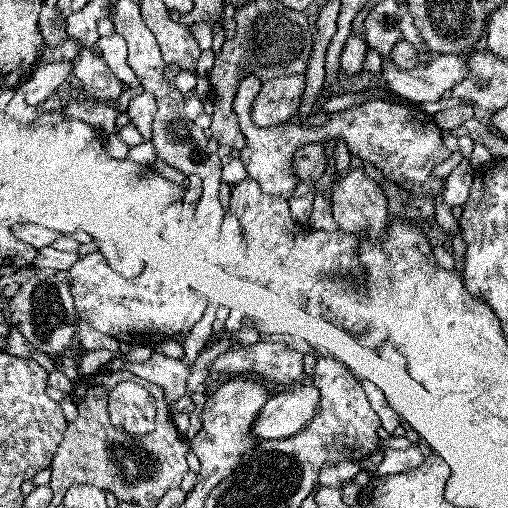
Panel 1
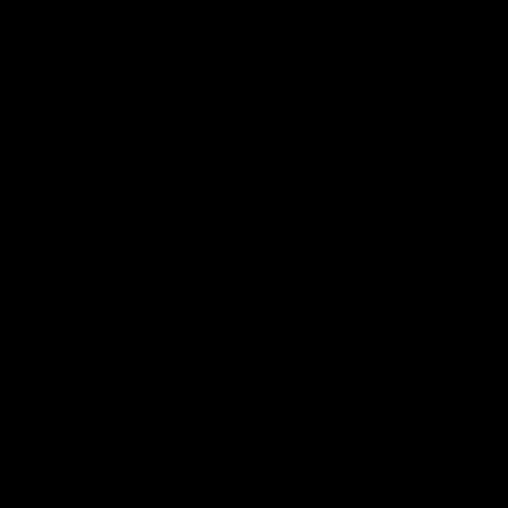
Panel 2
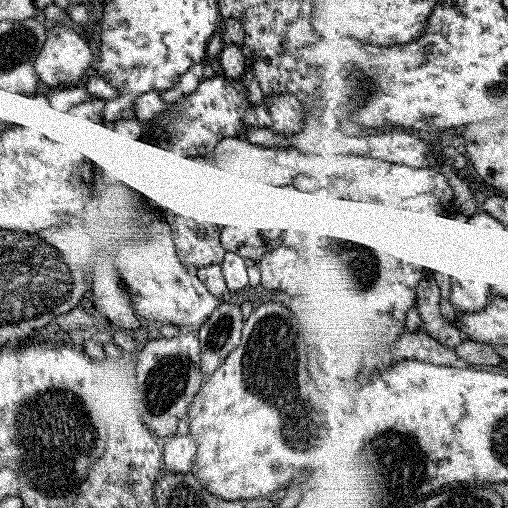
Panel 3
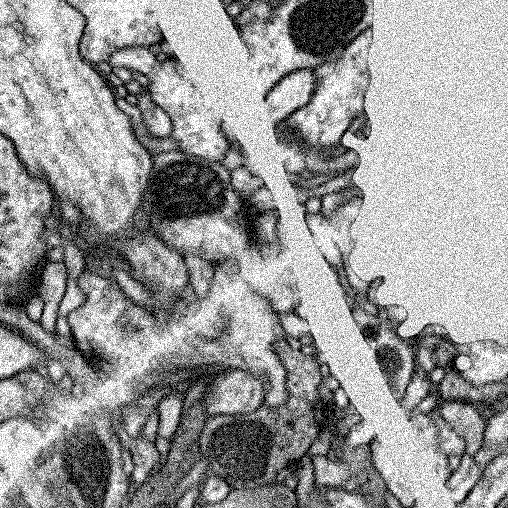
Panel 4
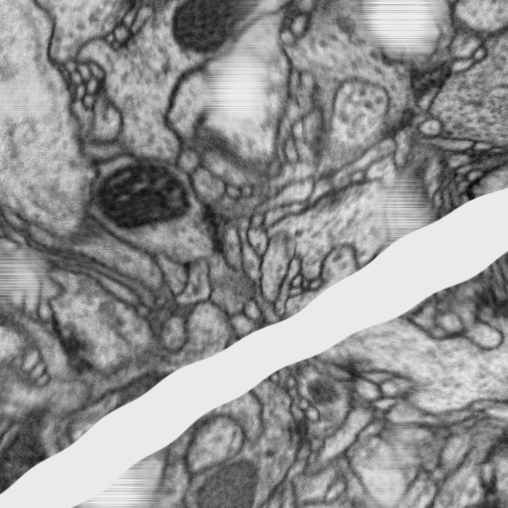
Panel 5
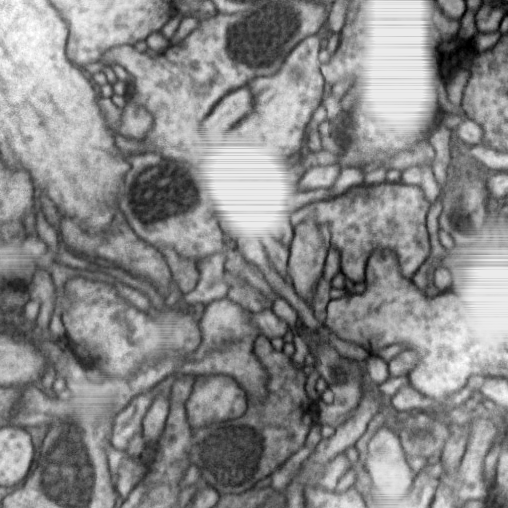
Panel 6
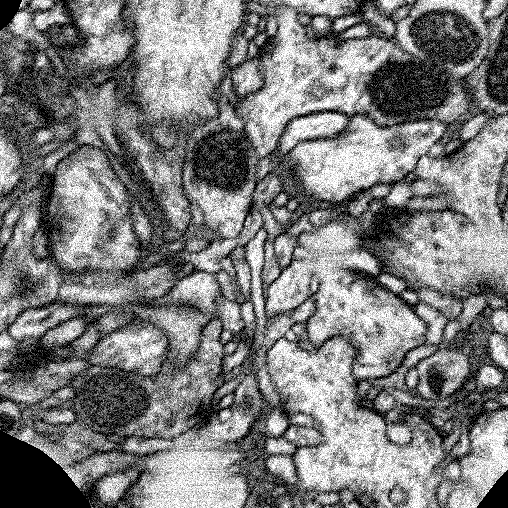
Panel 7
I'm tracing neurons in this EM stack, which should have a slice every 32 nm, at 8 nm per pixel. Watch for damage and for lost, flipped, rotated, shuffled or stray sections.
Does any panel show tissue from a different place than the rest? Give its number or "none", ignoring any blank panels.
3

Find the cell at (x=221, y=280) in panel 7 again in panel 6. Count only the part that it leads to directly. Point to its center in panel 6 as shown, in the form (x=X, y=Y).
(x=252, y=301)

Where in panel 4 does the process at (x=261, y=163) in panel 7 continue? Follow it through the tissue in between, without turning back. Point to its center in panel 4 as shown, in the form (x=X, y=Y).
(x=235, y=160)

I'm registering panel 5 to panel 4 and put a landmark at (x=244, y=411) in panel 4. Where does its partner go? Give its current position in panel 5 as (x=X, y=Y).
(x=227, y=456)

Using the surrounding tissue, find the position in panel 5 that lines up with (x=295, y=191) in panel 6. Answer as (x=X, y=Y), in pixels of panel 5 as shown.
(x=274, y=205)

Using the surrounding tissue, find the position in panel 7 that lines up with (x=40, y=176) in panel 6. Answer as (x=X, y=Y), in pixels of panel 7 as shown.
(x=140, y=54)

